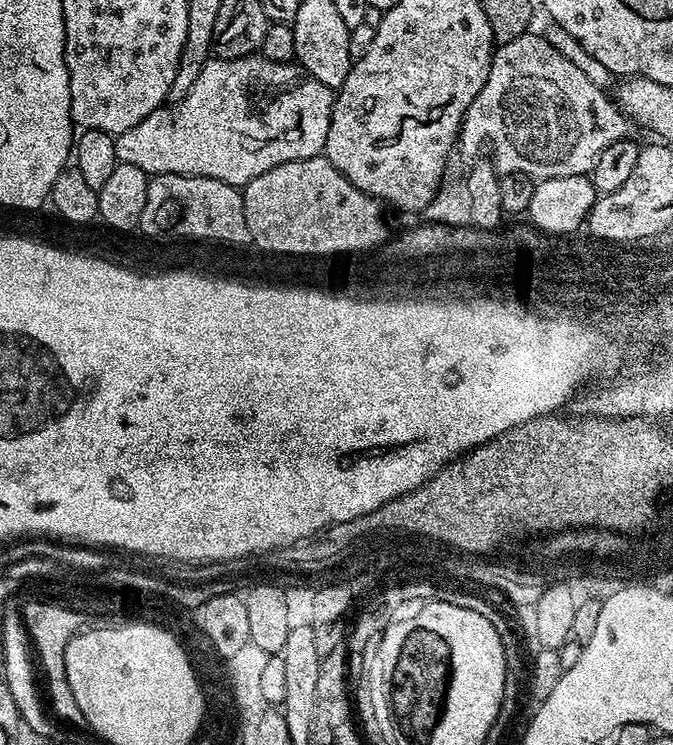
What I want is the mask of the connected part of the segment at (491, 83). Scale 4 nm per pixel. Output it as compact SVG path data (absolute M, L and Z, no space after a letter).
M529 30L514 38L514 42L506 42L493 51L486 82L482 90L478 90L474 102L470 102L460 124L459 151L475 157L475 152L483 144L488 144L492 151L492 167L500 176L526 174L537 182L550 178L588 176L602 152L629 135L630 121L605 89L594 86L594 82L590 82L590 78L574 66L574 62L562 58L562 54L558 54L558 50L554 50L543 35L535 36L534 33Z

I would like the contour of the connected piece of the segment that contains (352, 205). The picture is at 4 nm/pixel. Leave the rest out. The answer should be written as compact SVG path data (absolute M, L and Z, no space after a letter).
M311 156L305 160L291 160L282 166L274 166L274 170L266 170L266 174L258 174L249 184L243 185L244 205L246 206L246 226L248 227L248 240L256 243L264 252L280 252L280 256L286 258L291 251L331 251L335 248L361 248L367 244L380 244L379 238L383 231L376 207L367 197L359 194L358 188L339 172L339 170L329 162L327 156Z

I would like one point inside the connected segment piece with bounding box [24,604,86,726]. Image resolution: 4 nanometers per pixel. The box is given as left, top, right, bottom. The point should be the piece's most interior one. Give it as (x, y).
(50, 630)

